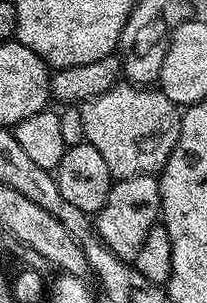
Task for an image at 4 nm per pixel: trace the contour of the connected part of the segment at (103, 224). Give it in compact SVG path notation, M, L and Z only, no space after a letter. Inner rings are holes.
M154 175L134 176L124 180L115 180L109 190L109 198L105 198L105 206L94 217L95 231L98 232L101 242L117 254L117 258L133 262L145 243L149 230L161 220L161 194L159 181Z

